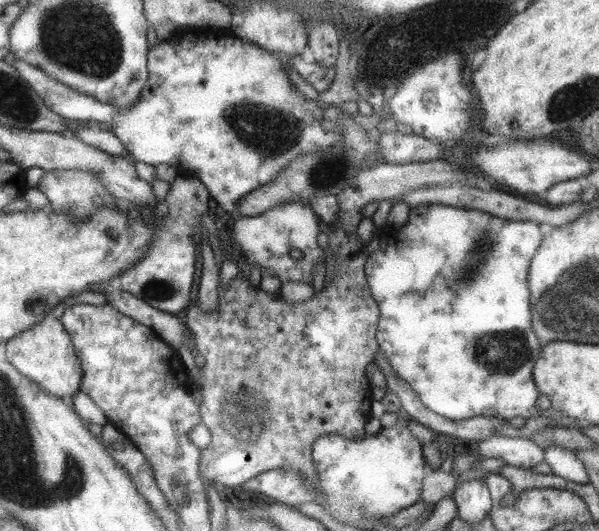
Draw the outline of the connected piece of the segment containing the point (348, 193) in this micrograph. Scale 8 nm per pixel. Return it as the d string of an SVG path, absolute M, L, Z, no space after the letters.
M444 158L426 162L392 164L380 162L376 166L358 171L335 194L339 204L336 221L329 226L330 233L323 236L326 250L333 252L332 280L329 286L312 294L306 302L289 304L280 296L266 295L262 288L253 288L245 277L235 277L225 286L218 282L216 310L204 312L196 305L179 314L192 334L193 345L204 357L204 365L196 384L202 403L199 405L200 424L211 434L207 447L199 449L198 472L207 487L220 486L238 490L243 482L256 474L278 468L297 470L309 484L317 482L314 464L309 455L313 442L325 434L339 434L344 438L364 436L363 426L370 418L370 389L364 376L364 367L374 360L378 352L375 332L378 322L378 305L364 279L364 262L373 249L372 244L362 243L356 229L362 215L360 207L367 202L384 199L398 200L408 190L421 186L445 185L461 182L472 188L492 191L495 185L487 178L456 165Z

